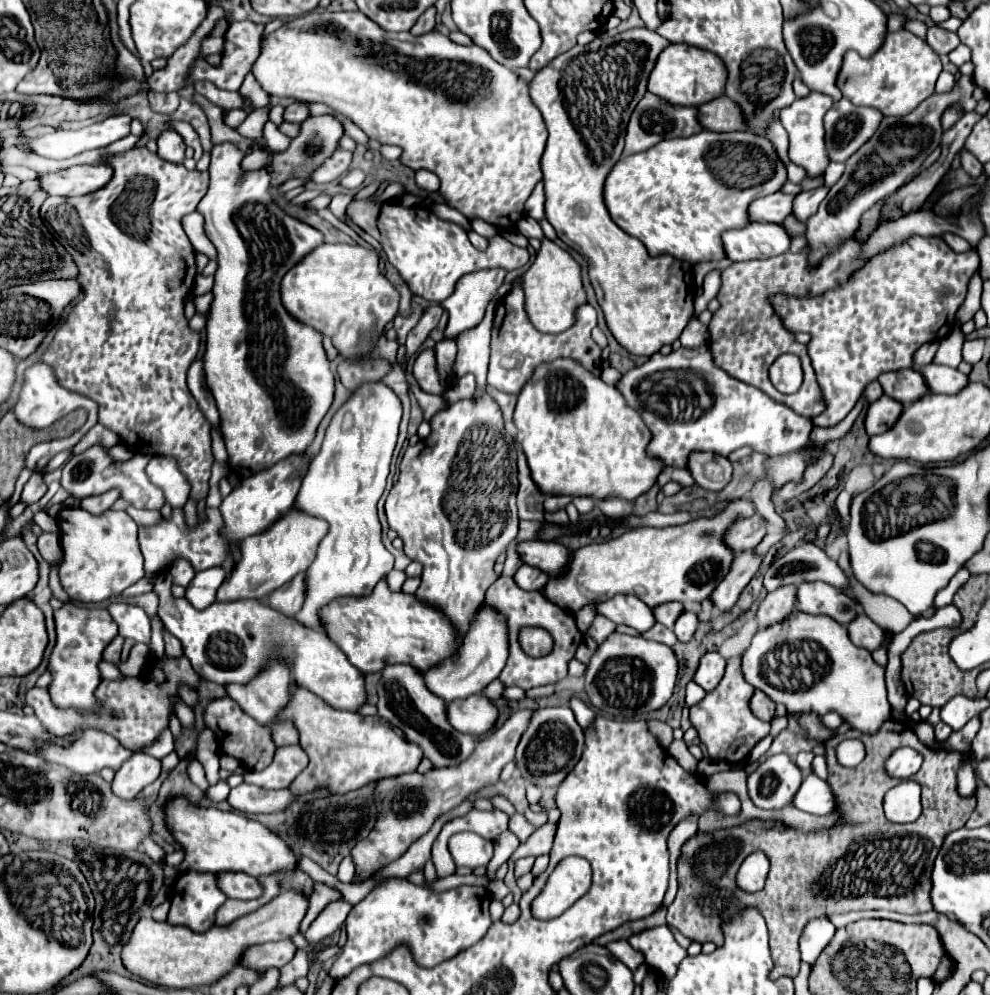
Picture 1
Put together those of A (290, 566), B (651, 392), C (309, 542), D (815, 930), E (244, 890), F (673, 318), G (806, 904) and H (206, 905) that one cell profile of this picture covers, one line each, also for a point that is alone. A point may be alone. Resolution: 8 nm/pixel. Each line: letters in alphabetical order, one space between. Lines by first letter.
A C
B
D
E
F
G
H

